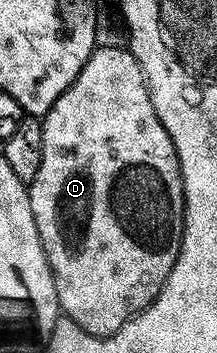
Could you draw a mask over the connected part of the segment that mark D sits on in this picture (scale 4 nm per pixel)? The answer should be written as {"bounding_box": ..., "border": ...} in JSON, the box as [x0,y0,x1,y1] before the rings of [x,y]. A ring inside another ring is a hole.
{"bounding_box":[27,48,185,336],"border":[[[94,48],[83,70],[79,70],[75,83],[60,96],[55,106],[51,106],[49,113],[41,120],[43,162],[39,162],[39,174],[35,174],[35,178],[27,185],[31,214],[35,218],[35,226],[39,230],[49,268],[53,271],[58,309],[64,315],[70,316],[80,331],[92,336],[114,336],[131,317],[138,316],[144,308],[153,303],[179,258],[185,229],[185,187],[181,177],[181,164],[177,161],[177,151],[167,134],[165,124],[159,122],[159,114],[155,114],[155,106],[149,97],[149,88],[145,85],[145,75],[139,62],[132,52],[121,48]]]}

